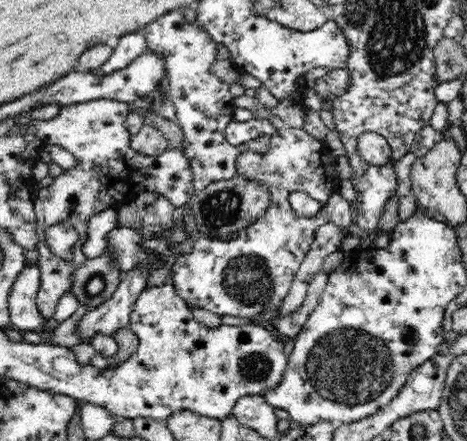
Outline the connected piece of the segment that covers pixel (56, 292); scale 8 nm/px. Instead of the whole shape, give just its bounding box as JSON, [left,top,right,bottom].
[19,99,195,320]

